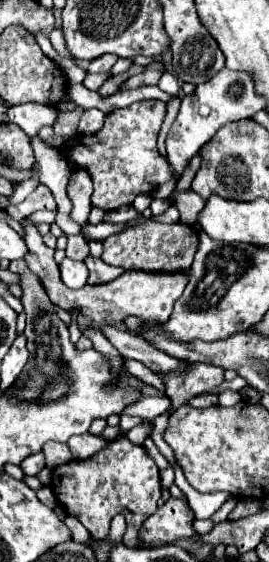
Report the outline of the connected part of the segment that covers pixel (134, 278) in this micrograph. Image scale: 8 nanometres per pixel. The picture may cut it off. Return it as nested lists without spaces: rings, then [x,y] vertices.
[[[22,219],[20,221],[22,229],[24,229],[24,243],[28,247],[28,253],[24,255],[24,261],[28,263],[30,271],[38,275],[38,279],[42,281],[44,291],[48,293],[50,301],[60,305],[62,309],[70,311],[74,307],[80,309],[82,315],[86,315],[90,319],[90,327],[100,329],[102,325],[118,325],[120,329],[124,329],[124,317],[128,315],[136,315],[140,317],[144,323],[166,323],[168,315],[172,315],[172,303],[176,303],[176,299],[180,299],[184,287],[188,285],[188,273],[182,275],[164,275],[164,271],[124,271],[118,279],[114,279],[112,283],[104,283],[104,285],[86,285],[78,291],[72,291],[68,287],[64,287],[56,261],[54,261],[54,249],[46,247],[46,243],[42,241],[42,235],[36,229],[36,223]]]

